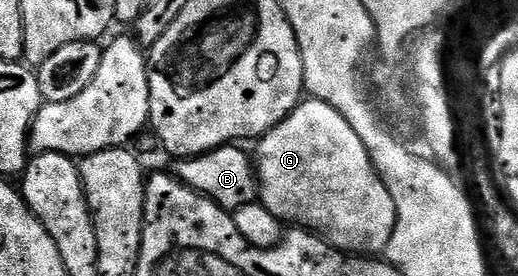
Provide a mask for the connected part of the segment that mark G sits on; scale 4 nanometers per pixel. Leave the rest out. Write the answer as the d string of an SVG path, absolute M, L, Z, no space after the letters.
M314 99L300 100L299 106L282 123L273 126L268 133L264 133L262 137L258 138L256 145L259 146L253 149L253 160L259 175L259 201L274 217L279 218L284 223L295 221L291 223L322 235L335 248L344 250L352 255L379 255L386 250L395 226L395 204L385 187L385 183L379 178L373 163L369 159L369 151L365 147L365 143L361 143L361 135L357 135L357 131L353 131L353 127L349 127L349 123L345 123L345 115L341 115L341 111L329 107L329 103L324 101L316 101Z

